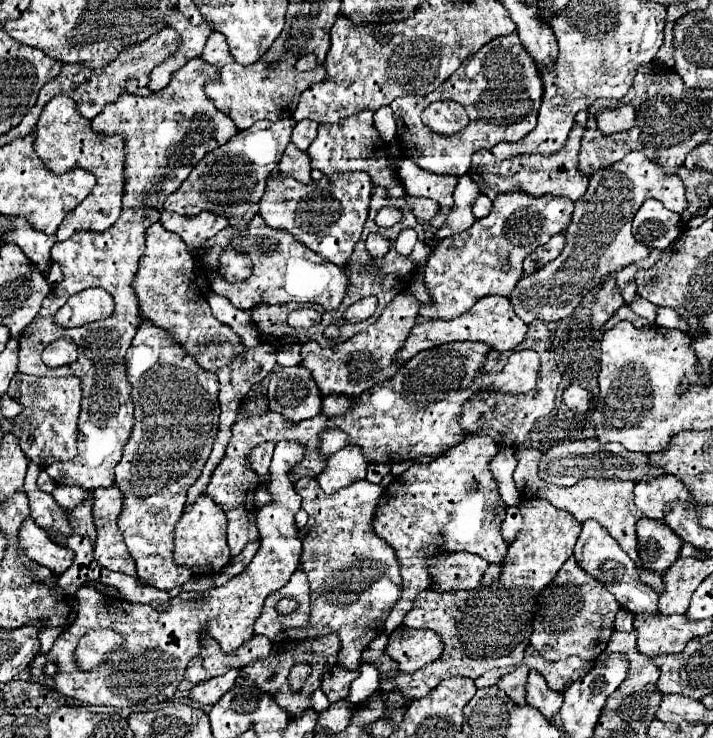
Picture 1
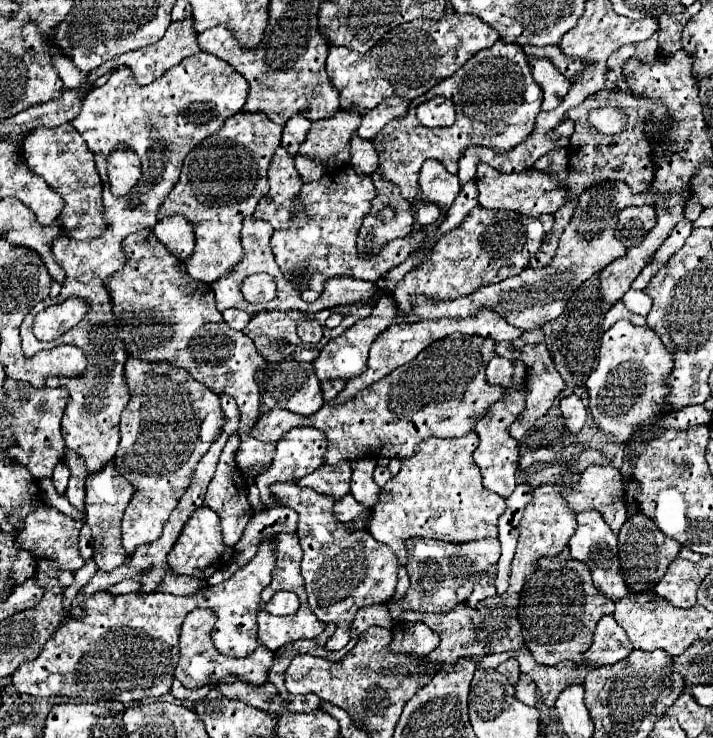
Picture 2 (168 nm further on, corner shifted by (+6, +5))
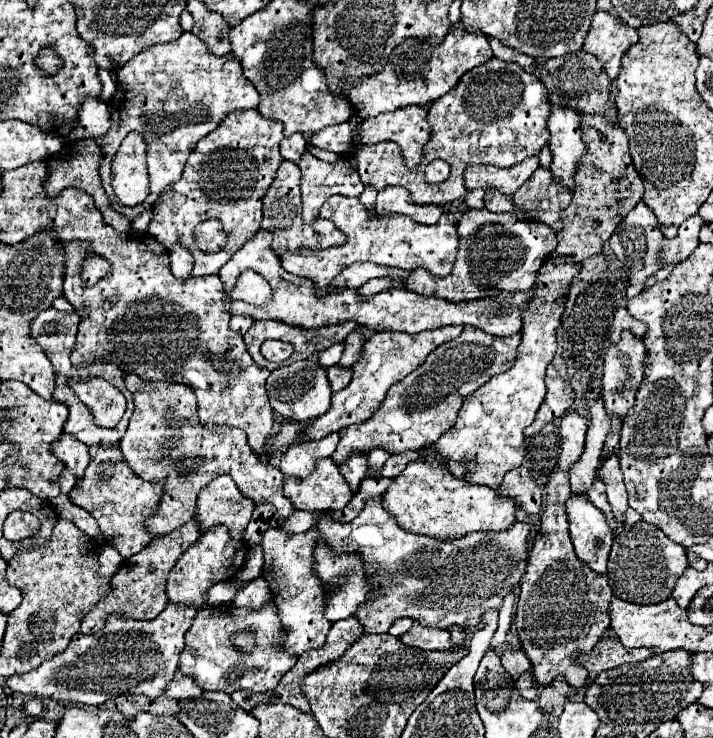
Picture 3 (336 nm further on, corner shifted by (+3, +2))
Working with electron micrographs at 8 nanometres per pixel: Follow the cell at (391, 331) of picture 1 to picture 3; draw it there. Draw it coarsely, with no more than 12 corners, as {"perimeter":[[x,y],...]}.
{"perimeter":[[349,333],[341,367],[351,367],[361,357],[363,335]]}

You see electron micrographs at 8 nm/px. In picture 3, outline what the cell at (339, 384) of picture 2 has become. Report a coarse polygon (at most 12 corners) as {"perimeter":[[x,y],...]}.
{"perimeter":[[327,367],[333,391],[341,391],[351,381],[351,369]]}

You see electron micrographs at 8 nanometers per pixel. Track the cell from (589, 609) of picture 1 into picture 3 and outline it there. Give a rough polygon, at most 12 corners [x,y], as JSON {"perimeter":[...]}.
{"perimeter":[[587,419],[561,421],[515,625],[539,685],[609,627],[613,591],[569,539],[569,469]]}

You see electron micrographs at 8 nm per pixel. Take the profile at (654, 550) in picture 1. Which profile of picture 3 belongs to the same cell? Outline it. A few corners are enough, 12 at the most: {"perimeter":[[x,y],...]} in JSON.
{"perimeter":[[639,521],[613,539],[613,595],[667,601],[685,549]]}

